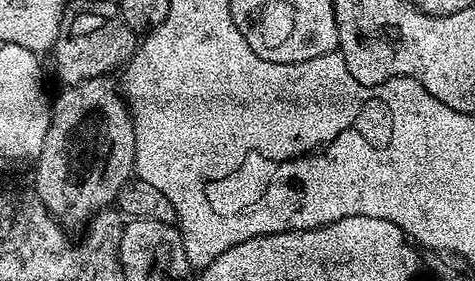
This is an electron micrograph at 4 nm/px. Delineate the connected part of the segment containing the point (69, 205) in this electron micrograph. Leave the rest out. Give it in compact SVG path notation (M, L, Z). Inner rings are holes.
M113 76L67 85L61 91L63 93L58 98L55 96L52 101L48 135L44 135L44 147L33 166L32 189L55 221L66 227L82 227L102 209L111 208L117 202L118 193L124 183L135 176L136 131L130 106L126 104L119 82Z

